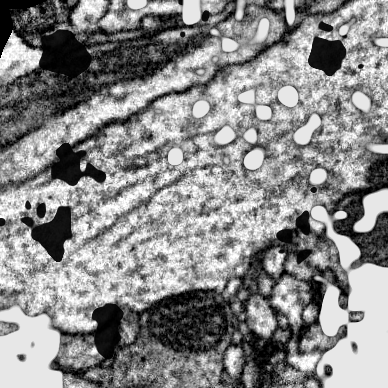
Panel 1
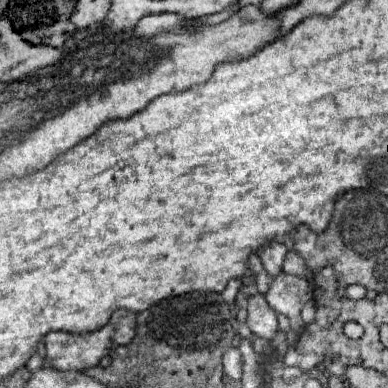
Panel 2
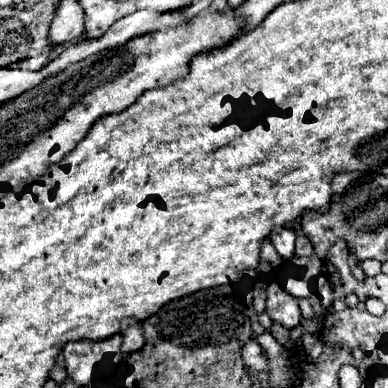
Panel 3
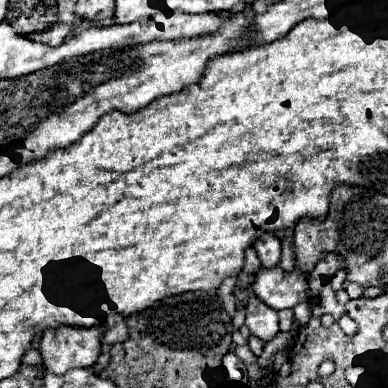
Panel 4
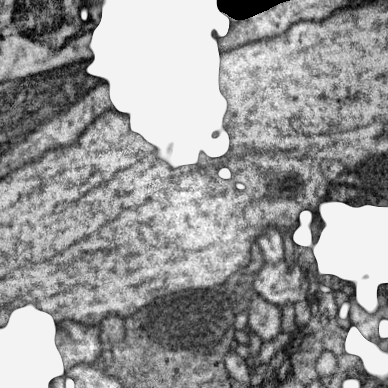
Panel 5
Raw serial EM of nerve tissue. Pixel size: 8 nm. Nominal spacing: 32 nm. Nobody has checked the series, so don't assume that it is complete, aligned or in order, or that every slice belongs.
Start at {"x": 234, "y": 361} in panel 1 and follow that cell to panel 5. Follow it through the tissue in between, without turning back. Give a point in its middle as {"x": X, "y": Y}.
{"x": 238, "y": 367}

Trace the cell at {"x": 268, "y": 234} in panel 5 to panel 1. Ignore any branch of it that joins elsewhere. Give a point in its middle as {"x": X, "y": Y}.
{"x": 273, "y": 261}

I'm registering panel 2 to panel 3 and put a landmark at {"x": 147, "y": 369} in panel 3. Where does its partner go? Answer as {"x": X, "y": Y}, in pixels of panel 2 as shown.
{"x": 130, "y": 363}

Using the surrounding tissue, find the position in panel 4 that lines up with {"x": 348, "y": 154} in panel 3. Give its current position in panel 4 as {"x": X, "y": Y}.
{"x": 355, "y": 169}

